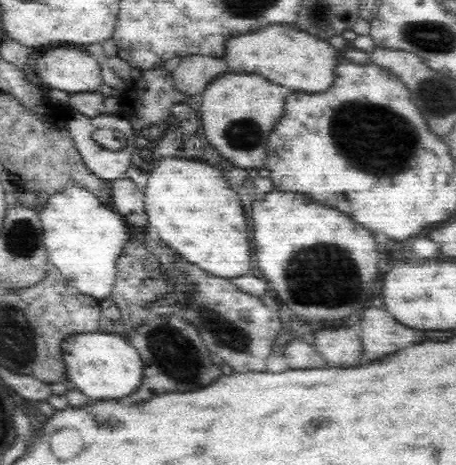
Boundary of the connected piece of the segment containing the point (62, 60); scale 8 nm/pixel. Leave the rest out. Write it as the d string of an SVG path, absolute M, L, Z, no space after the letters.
M43 47L28 63L42 82L68 93L95 93L103 84L97 60L75 47Z

